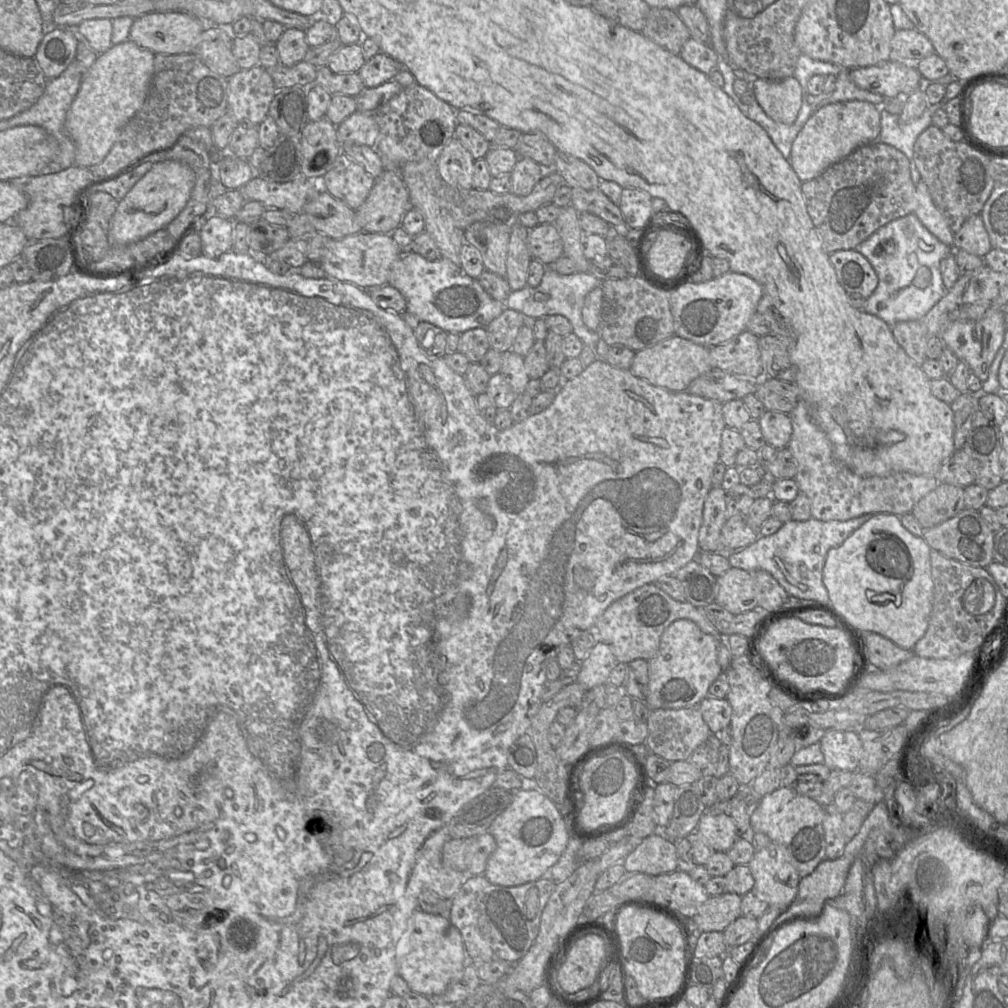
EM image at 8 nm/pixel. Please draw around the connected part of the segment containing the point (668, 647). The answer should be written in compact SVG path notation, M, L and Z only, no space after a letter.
M689 619L675 620L663 632L657 655L648 660L645 703L650 710L681 709L698 705L708 696L710 685L721 673L716 638L704 633Z

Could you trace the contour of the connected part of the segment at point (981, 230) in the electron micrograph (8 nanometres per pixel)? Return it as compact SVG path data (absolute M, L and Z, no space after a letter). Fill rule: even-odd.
M980 214L970 216L954 234L953 249L962 249L982 258L992 249Z

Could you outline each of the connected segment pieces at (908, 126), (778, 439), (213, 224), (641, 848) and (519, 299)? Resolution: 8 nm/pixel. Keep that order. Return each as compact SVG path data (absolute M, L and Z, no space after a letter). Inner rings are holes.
M955 79L947 85L945 97L937 104L930 104L919 118L910 123L902 123L899 115L881 109L881 131L878 140L897 148L906 155L909 160L911 179L915 185L921 180L921 176L914 161L914 144L918 136L932 125L935 111L943 108L948 101L959 95L962 83L961 80Z
M765 410L757 421L767 444L777 450L788 446L792 435L792 423L788 414Z
M210 213L202 226L201 254L209 258L217 258L232 249L234 221Z
M651 834L625 857L623 866L626 872L651 876L674 872L678 868L676 844L663 834Z
M545 267L541 283L536 287L527 285L520 290L511 291L505 301L505 308L513 309L533 319L545 318L550 315L562 315L570 321L572 332L582 341L583 345L595 350L600 339L599 329L593 331L585 326L582 320L582 307L586 295L601 285L602 281L589 272L563 275L557 273L551 267Z

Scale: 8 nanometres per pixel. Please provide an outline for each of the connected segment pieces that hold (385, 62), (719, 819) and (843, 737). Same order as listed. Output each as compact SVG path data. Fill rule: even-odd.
M380 51L363 64L358 73L365 87L373 88L393 80L402 68L399 62Z
M704 812L694 832L702 837L704 843L719 852L727 852L740 837L732 817L723 812Z
M855 729L831 730L820 740L824 764L830 770L857 772L862 741Z

